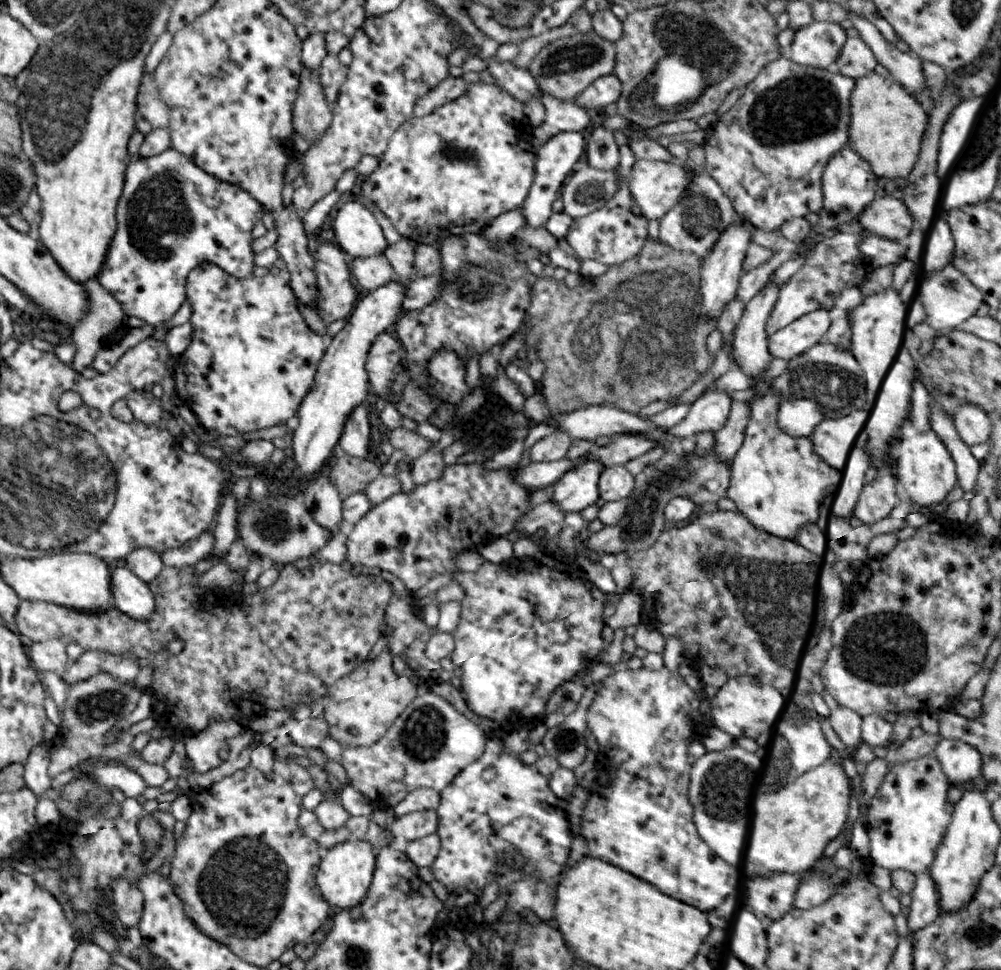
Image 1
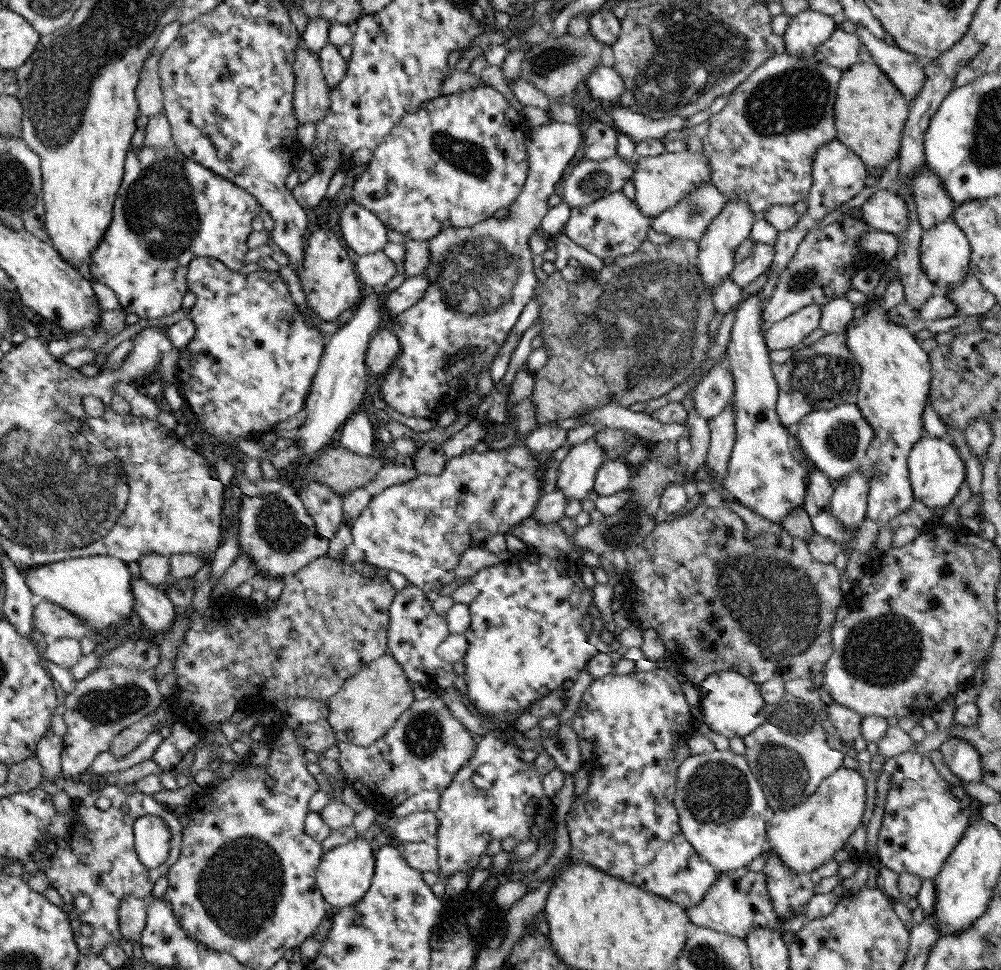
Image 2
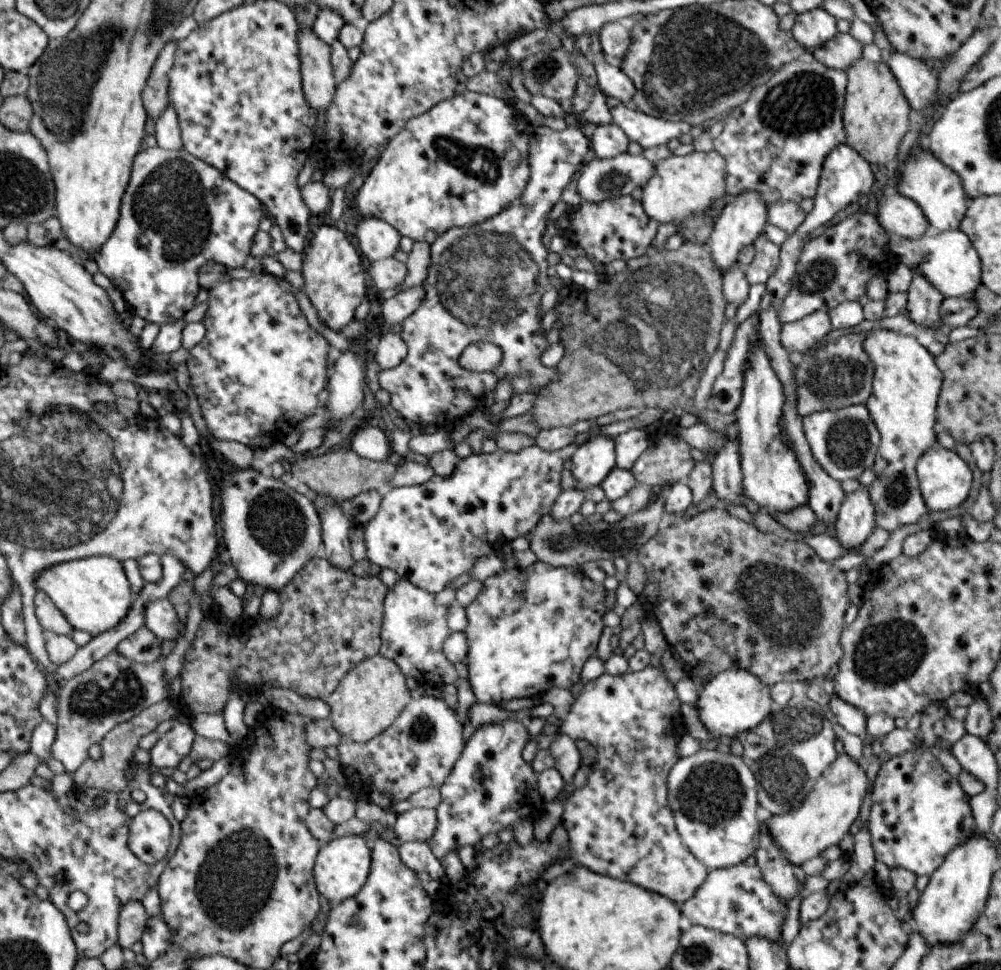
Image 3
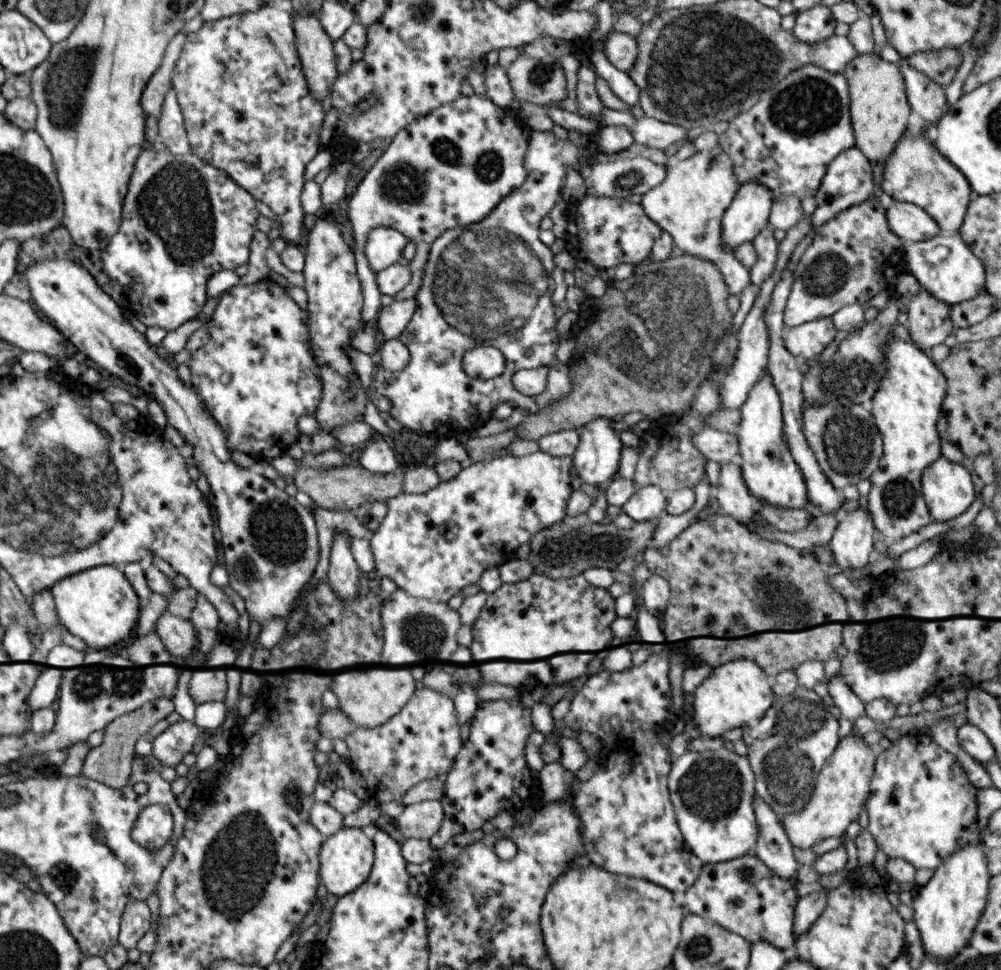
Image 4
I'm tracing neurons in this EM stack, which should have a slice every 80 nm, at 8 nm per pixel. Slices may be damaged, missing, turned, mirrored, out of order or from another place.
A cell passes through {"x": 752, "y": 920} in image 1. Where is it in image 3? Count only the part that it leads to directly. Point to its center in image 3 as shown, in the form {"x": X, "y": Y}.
{"x": 768, "y": 961}

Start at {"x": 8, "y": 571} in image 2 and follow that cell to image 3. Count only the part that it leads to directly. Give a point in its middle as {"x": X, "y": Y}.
{"x": 12, "y": 611}

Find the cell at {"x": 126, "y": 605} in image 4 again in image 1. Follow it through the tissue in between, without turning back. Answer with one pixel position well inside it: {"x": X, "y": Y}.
{"x": 80, "y": 582}

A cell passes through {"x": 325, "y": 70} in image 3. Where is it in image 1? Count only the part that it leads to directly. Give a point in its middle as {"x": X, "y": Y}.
{"x": 313, "y": 113}

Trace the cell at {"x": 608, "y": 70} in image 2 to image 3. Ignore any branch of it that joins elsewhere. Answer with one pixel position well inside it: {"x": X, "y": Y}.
{"x": 615, "y": 83}

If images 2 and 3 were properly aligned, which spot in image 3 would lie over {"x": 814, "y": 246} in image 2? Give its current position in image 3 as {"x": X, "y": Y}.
{"x": 820, "y": 249}

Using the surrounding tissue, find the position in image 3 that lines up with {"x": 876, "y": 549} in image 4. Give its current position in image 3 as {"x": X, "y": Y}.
{"x": 876, "y": 542}

